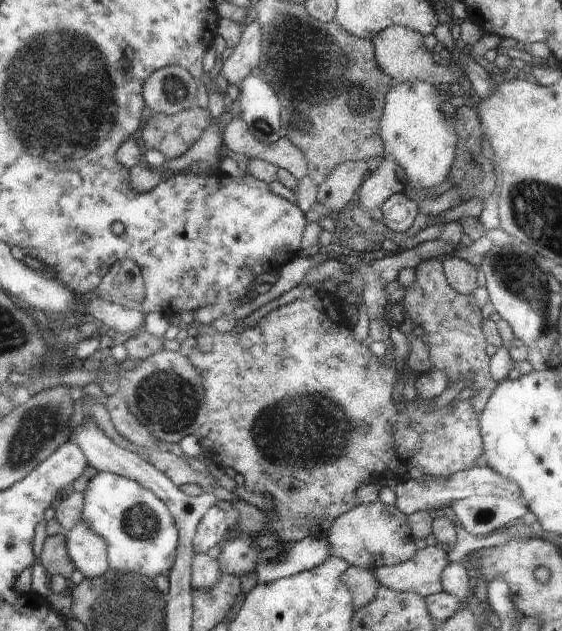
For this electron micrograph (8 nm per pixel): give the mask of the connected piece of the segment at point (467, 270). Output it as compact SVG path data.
M451 255L447 260L442 260L442 265L446 270L447 282L459 294L463 296L472 295L479 287L479 273L476 271L476 267L466 260Z

